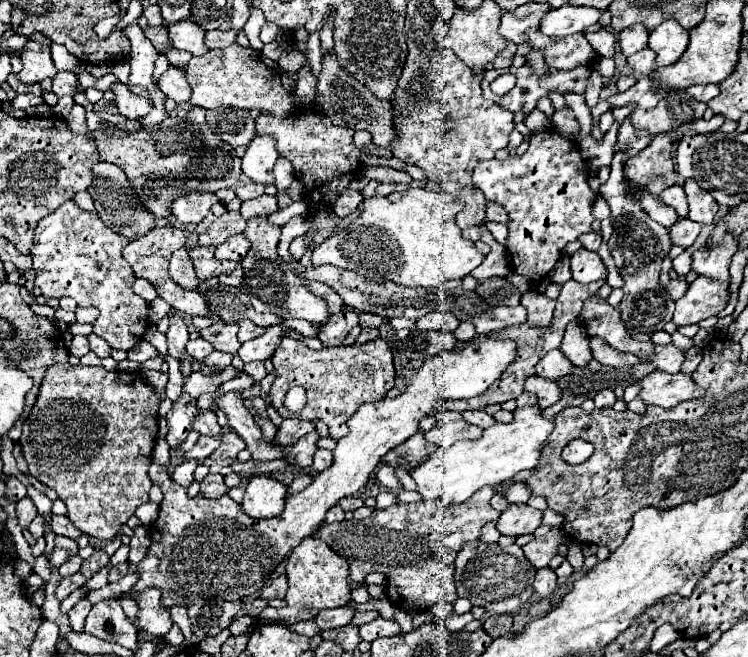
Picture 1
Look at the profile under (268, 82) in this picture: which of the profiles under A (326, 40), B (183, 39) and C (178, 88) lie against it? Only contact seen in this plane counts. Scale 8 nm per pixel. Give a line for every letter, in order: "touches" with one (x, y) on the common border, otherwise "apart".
A: apart
B: touches (201, 55)
C: touches (189, 85)

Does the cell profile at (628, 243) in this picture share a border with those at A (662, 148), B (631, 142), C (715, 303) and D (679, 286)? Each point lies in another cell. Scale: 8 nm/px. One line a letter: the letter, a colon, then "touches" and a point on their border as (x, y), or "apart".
A: touches (624, 173)
B: touches (624, 153)
C: touches (673, 310)
D: touches (669, 293)

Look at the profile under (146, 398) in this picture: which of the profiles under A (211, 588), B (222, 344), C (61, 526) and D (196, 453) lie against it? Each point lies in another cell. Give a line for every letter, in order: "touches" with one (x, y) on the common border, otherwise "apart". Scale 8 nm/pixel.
A: touches (148, 473)
B: apart
C: touches (74, 525)
D: apart

